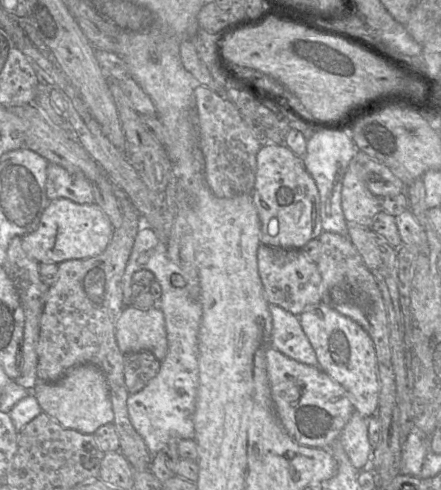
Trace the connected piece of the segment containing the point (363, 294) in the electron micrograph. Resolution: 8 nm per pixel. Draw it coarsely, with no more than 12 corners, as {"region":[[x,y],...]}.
{"region":[[323,231],[321,302],[358,323],[381,394],[396,384],[388,313],[347,236]]}

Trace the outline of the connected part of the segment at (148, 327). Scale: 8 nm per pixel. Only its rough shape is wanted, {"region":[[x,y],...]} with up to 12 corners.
{"region":[[156,305],[126,306],[115,336],[124,354],[167,354],[165,319]]}

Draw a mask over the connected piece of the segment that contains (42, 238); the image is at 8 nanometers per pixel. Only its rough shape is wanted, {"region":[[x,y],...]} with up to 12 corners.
{"region":[[52,200],[21,237],[38,263],[101,254],[113,226],[96,203]]}

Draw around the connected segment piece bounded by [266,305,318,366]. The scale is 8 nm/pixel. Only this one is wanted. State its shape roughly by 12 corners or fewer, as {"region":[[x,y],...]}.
{"region":[[270,305],[266,346],[317,366],[299,317]]}

